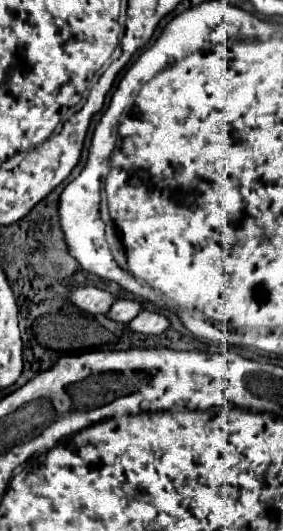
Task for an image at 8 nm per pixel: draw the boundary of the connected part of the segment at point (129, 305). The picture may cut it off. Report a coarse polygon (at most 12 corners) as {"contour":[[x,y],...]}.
{"contour":[[116,300],[106,316],[114,322],[128,322],[140,312],[132,300]]}

